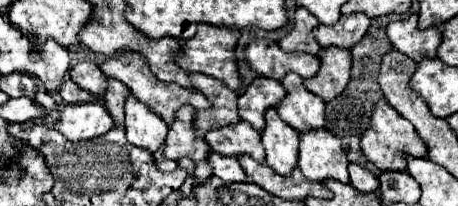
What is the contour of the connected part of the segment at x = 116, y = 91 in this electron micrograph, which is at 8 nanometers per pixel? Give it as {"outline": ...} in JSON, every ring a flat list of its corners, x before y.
{"outline":[[108,79,106,95,102,99,104,99,106,109,114,117,114,123,116,125,122,125,124,123,124,103,126,103,128,95,130,95,130,89,124,83,118,83,116,79]]}

